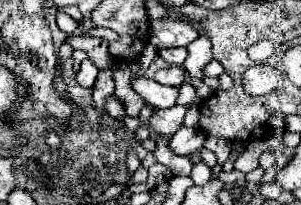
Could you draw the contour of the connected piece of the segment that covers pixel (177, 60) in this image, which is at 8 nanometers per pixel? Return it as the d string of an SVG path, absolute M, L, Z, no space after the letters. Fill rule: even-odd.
M176 47L176 49L162 49L158 55L168 63L168 65L182 65L186 61L186 47Z

